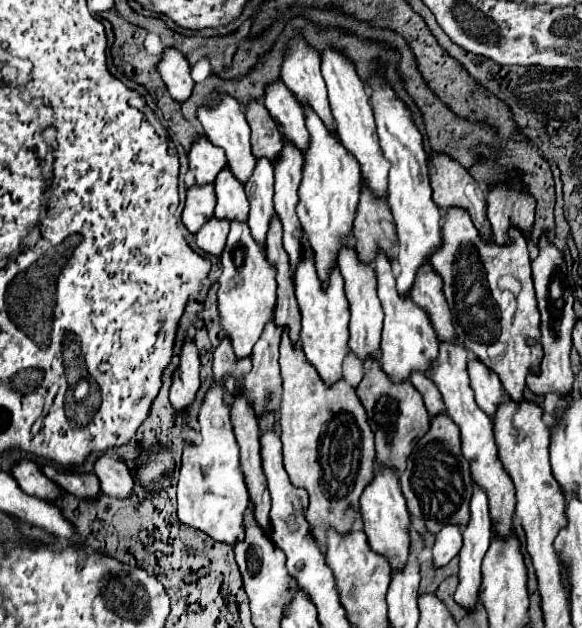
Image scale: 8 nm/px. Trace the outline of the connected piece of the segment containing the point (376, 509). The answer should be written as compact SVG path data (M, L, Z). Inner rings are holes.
M387 468L387 470L379 470L375 472L373 482L365 488L363 496L361 496L361 520L363 520L363 532L367 534L367 542L369 548L375 554L381 554L387 558L387 562L391 564L391 574L401 572L405 568L407 556L409 556L409 512L405 506L405 498L401 494L401 486L399 486L399 478L397 474Z

